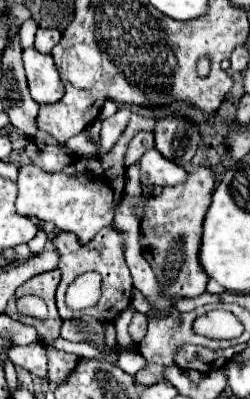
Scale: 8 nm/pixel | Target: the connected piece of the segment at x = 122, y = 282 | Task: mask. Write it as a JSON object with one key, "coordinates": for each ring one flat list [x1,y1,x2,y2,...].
{"coordinates":[[112,227,102,229,88,245,80,245,76,241,76,237,72,237,72,233,58,233,58,237,54,237,54,245,60,253,60,265,58,269,62,271,62,281,58,285,56,291,56,306,62,320,71,319,74,313,66,307,65,294,68,285,86,271,96,271,102,275,102,297,96,303,96,307,86,309,86,315,92,317,100,317,100,321,114,321,128,305,130,305,130,291,132,291,132,277,128,271,128,265,124,261,124,247,122,247,122,235,118,231,114,231]]}

